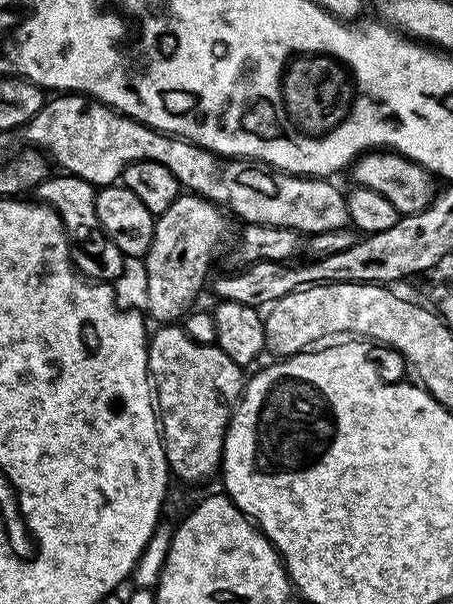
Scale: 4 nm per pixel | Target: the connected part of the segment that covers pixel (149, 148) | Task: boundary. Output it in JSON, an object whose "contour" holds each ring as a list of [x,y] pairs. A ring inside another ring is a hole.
{"contour":[[[58,93],[47,98],[40,113],[36,113],[32,121],[21,127],[21,135],[27,148],[41,151],[55,168],[88,181],[96,189],[117,184],[128,165],[140,161],[156,161],[156,165],[164,165],[172,173],[172,177],[176,177],[179,188],[218,204],[231,216],[239,215],[243,219],[241,222],[246,225],[259,223],[269,227],[291,227],[309,237],[316,233],[343,230],[350,223],[346,195],[329,178],[290,175],[287,171],[275,171],[272,167],[253,161],[216,156],[211,151],[197,147],[195,143],[178,138],[177,135],[166,135],[163,131],[121,115],[114,108],[81,93]]]}

